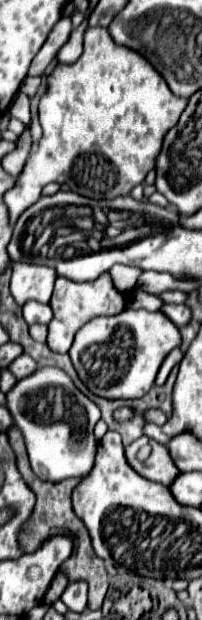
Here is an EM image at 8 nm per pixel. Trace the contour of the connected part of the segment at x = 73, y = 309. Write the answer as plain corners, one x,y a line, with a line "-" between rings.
102,273
98,279
94,281
72,281
66,277
58,277
56,279
56,287
54,287
54,295
50,301
50,307
54,311
54,319
48,325
48,347
52,351
58,353
68,353
76,331
88,323
94,317
100,315
118,315
126,309
128,303
128,293
122,293
114,287
110,273

